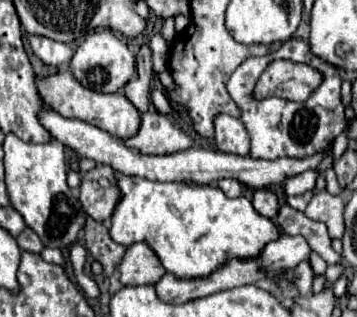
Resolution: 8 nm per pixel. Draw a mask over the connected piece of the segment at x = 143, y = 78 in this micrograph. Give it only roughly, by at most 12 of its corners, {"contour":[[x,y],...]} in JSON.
{"contour":[[148,45],[136,57],[138,75],[124,93],[140,113],[150,107],[154,73]]}

